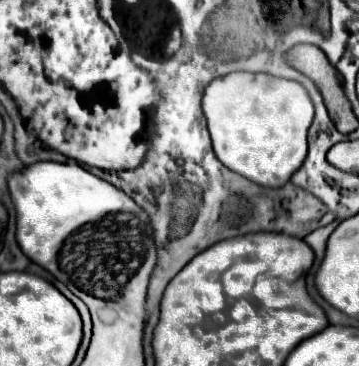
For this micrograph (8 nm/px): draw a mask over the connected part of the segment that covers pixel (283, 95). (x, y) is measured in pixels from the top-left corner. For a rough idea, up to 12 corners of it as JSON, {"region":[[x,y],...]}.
{"region":[[233,71],[201,101],[217,159],[281,187],[315,109],[291,79]]}

